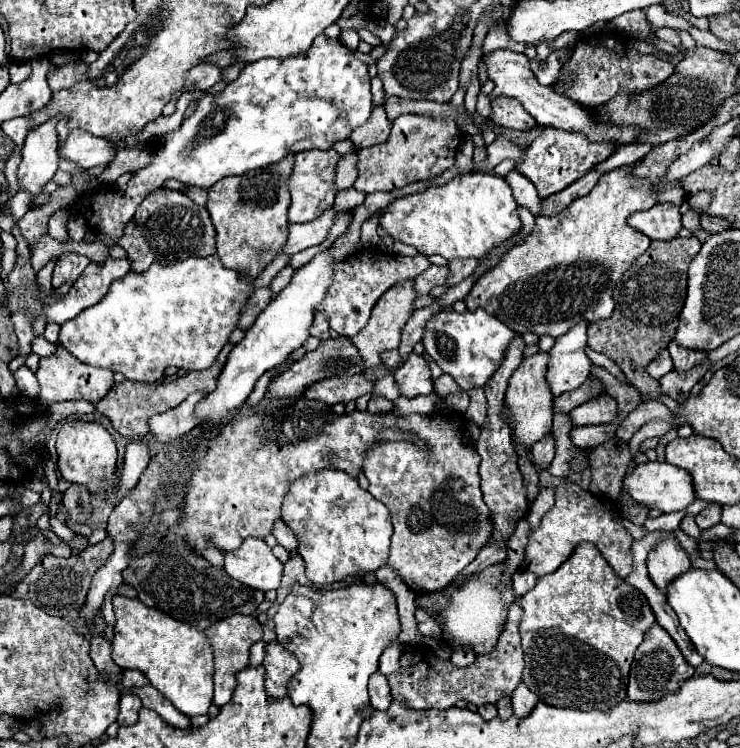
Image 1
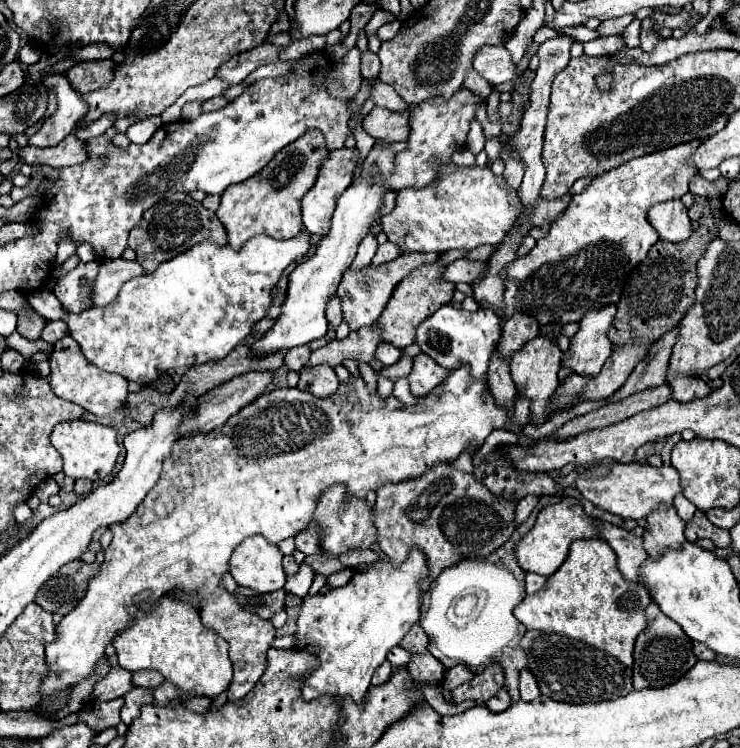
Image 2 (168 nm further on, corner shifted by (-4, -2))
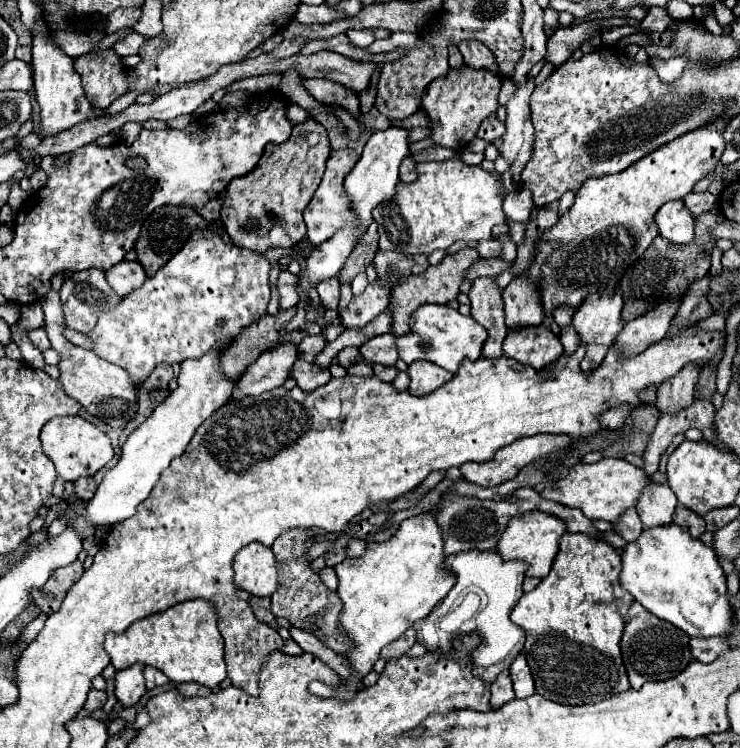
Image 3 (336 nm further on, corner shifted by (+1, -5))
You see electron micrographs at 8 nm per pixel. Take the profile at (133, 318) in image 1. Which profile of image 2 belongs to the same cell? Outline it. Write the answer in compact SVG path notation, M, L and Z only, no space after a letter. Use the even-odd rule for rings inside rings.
M302 231L298 237L292 237L292 239L286 239L286 241L276 241L276 239L270 239L270 237L264 237L264 235L256 235L256 237L252 237L250 241L246 241L246 243L242 245L240 251L234 251L230 245L222 245L222 247L220 247L220 245L216 245L216 243L212 243L212 241L202 241L202 243L198 243L198 245L194 245L190 251L182 253L180 257L174 257L174 259L170 259L170 261L158 265L158 269L156 269L154 273L142 275L142 277L134 277L132 281L128 281L128 283L122 287L122 293L120 293L120 297L118 297L114 303L110 303L110 305L106 305L106 307L92 307L92 309L86 309L86 311L82 311L82 313L78 313L78 315L68 315L68 317L66 317L66 323L68 323L70 335L78 341L78 345L82 347L82 353L84 353L86 359L90 359L94 365L98 365L100 369L118 373L118 375L126 377L128 381L136 381L136 383L140 383L140 385L146 385L146 383L154 381L156 375L158 375L160 371L166 371L166 369L174 369L174 367L182 367L182 365L192 367L192 365L206 363L206 361L210 361L210 359L222 359L222 357L226 357L244 337L250 335L252 327L254 327L262 317L266 317L268 307L270 307L270 303L272 303L272 289L274 289L274 285L278 283L282 271L284 271L298 255L304 255L304 253L308 251L308 247L310 247L308 241L310 241L310 237L308 237L306 231Z

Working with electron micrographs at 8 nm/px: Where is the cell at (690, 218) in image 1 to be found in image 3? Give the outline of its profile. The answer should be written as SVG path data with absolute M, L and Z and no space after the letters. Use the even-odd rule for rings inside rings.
M701 192L701 194L687 194L683 198L687 210L693 214L693 218L699 218L701 214L713 210L717 198L711 194L711 192Z

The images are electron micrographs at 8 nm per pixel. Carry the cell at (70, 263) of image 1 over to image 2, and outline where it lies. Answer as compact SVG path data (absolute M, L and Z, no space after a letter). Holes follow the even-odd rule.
M98 261L80 263L76 269L58 279L54 295L68 313L82 313L92 307L92 289L98 275Z

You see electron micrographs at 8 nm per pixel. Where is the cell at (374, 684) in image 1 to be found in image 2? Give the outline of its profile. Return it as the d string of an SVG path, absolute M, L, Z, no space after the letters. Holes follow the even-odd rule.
M384 661L376 671L374 671L374 677L372 677L372 685L382 685L390 679L392 675L392 665L388 661Z

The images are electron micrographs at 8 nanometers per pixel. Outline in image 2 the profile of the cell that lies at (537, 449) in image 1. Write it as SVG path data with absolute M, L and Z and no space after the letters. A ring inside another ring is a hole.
M660 385L660 387L652 387L640 393L634 393L618 403L608 403L596 411L590 411L586 415L574 417L568 423L564 423L552 437L556 439L568 439L574 437L576 433L584 433L588 429L602 429L608 427L612 423L624 421L640 411L658 407L662 403L666 403L670 399L670 385Z

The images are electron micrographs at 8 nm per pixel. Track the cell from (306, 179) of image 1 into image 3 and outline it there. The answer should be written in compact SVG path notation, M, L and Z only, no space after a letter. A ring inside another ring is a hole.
M341 148L341 150L333 150L327 162L327 170L325 176L317 188L317 192L313 194L309 206L305 208L303 216L305 216L305 224L307 224L307 238L311 244L321 244L325 238L329 238L333 232L337 232L339 228L343 228L345 224L353 224L355 216L349 212L349 198L345 196L343 190L343 180L349 174L349 170L357 164L359 154L351 148Z

